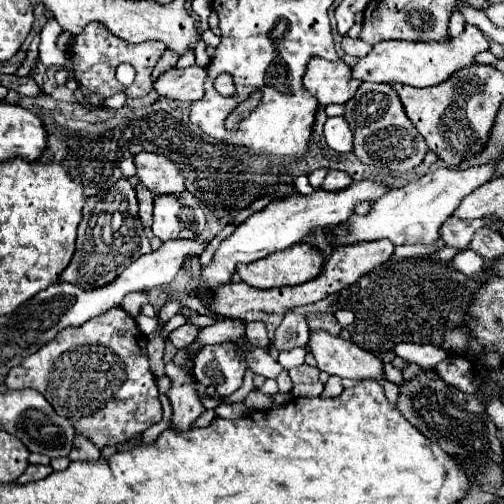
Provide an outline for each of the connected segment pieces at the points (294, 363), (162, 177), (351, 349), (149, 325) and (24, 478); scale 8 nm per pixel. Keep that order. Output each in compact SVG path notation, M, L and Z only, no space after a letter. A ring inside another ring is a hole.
M298 347L298 349L290 349L290 351L282 351L278 361L284 369L292 369L292 367L300 367L304 363L304 355L306 355L306 351L302 347Z
M138 153L136 167L140 183L144 183L154 195L180 195L186 191L180 167L164 155Z
M310 331L308 347L318 369L328 375L352 381L382 379L382 361L352 341L328 331Z
M138 315L136 323L138 323L138 327L140 327L140 331L144 335L152 335L154 329L156 329L156 325L158 325L158 319L156 317L146 317L146 315Z
M28 465L26 471L18 477L18 483L30 483L30 481L40 481L52 473L50 465Z

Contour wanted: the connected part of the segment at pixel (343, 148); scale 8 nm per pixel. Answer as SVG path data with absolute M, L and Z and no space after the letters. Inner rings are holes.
M328 117L328 121L324 123L324 139L328 147L338 153L352 151L352 131L344 117Z

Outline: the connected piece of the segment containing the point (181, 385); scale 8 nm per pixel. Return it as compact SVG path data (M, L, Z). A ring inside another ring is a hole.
M174 361L166 363L166 375L172 381L172 387L168 391L168 399L172 403L172 429L190 429L192 421L196 421L196 417L206 411L196 391L196 379L190 369Z

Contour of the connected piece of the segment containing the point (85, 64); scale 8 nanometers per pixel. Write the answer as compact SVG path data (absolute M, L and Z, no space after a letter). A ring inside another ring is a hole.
M88 23L84 27L84 31L78 37L74 37L74 41L68 47L68 55L70 55L72 63L76 65L76 81L86 91L96 93L100 99L106 99L106 97L120 93L120 91L126 91L128 97L144 97L146 93L150 93L152 85L154 85L152 83L152 69L164 51L166 51L166 47L160 41L146 41L140 45L130 45L128 41L112 35L100 23ZM120 63L130 63L136 71L136 77L134 77L132 85L128 85L128 87L116 79L116 67Z

